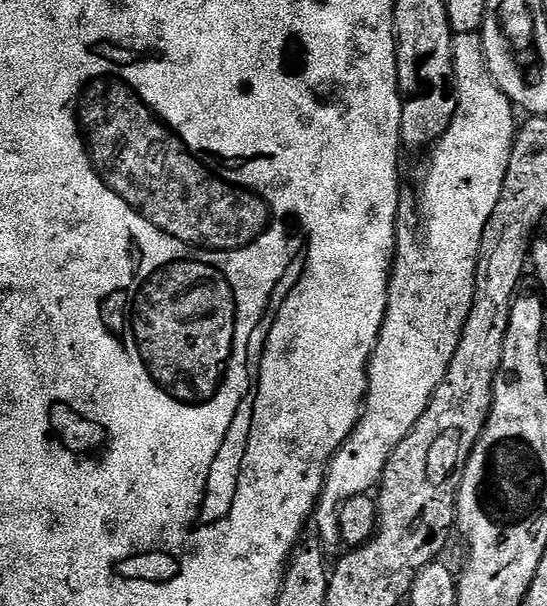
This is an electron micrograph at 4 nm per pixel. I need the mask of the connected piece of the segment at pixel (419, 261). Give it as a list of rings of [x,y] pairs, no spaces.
[[[460,33],[455,36],[454,84],[458,90],[456,115],[445,135],[435,141],[429,150],[431,153],[426,161],[426,174],[422,177],[414,209],[403,208],[400,213],[386,314],[368,367],[366,406],[362,408],[362,417],[356,423],[352,435],[330,460],[326,482],[316,502],[312,525],[318,528],[317,540],[330,551],[342,545],[340,511],[344,503],[361,493],[370,493],[381,482],[382,472],[386,470],[392,451],[396,451],[412,427],[416,427],[420,415],[424,415],[430,406],[436,387],[440,387],[452,355],[456,355],[456,347],[460,343],[462,328],[474,298],[474,276],[484,223],[488,223],[488,215],[492,215],[492,211],[496,211],[496,203],[500,203],[500,191],[504,187],[504,175],[508,171],[510,152],[514,146],[516,107],[510,97],[504,95],[500,87],[496,87],[486,66],[482,39],[478,33]]]

